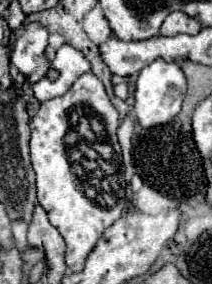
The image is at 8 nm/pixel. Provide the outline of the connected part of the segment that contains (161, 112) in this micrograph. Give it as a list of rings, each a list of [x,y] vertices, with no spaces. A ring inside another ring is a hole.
[[[155,59],[147,67],[143,67],[137,77],[135,109],[133,109],[141,127],[149,129],[159,123],[169,123],[181,111],[185,91],[187,91],[187,81],[185,81],[185,75],[177,63],[167,63],[163,59]]]

